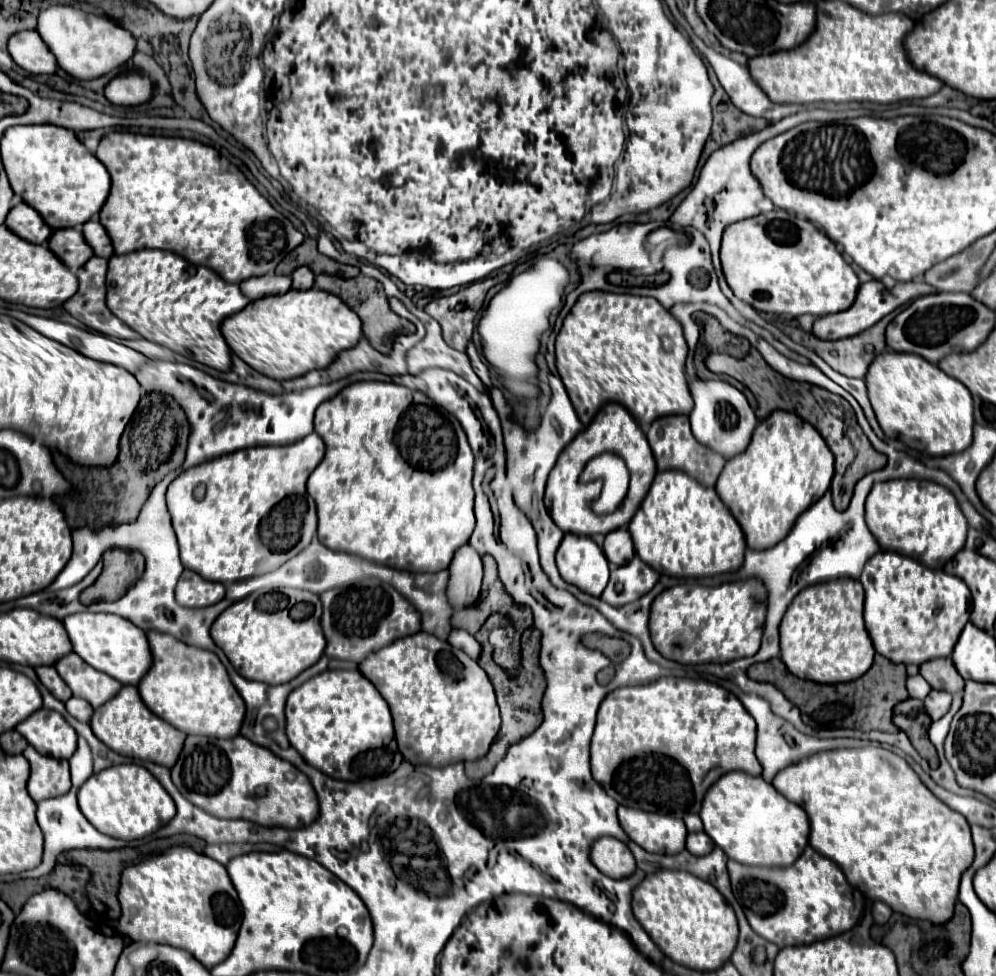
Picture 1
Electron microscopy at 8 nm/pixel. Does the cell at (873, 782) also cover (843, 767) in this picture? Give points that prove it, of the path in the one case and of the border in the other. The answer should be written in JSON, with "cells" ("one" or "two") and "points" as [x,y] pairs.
{"cells":"one","points":[[859,771]]}

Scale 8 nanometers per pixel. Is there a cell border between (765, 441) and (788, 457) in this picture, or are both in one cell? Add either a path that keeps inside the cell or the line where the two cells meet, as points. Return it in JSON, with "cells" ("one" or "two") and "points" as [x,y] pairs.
{"cells":"one","points":[[770,458]]}

